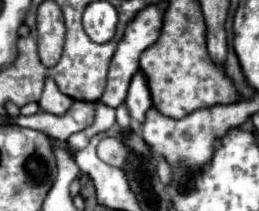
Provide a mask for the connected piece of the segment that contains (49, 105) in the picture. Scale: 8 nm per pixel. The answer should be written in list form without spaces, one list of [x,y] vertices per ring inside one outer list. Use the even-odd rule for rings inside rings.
[[[49,77],[45,81],[45,89],[43,89],[43,95],[39,99],[39,107],[47,113],[53,113],[53,115],[65,115],[69,111],[71,103],[73,103],[73,99],[63,95],[59,91],[59,87],[55,85],[55,81]]]

